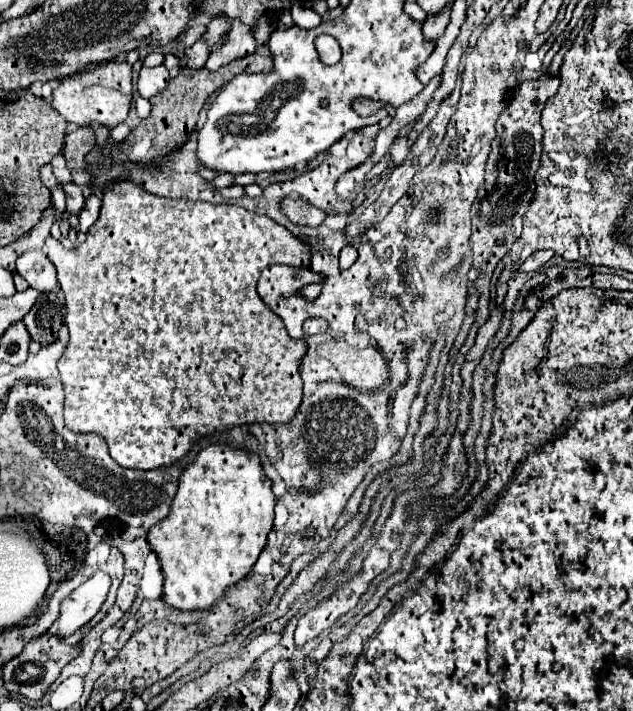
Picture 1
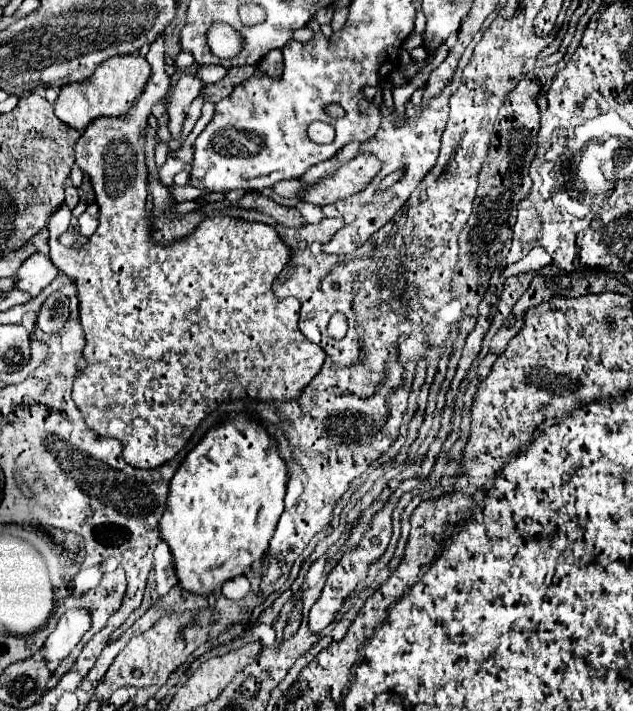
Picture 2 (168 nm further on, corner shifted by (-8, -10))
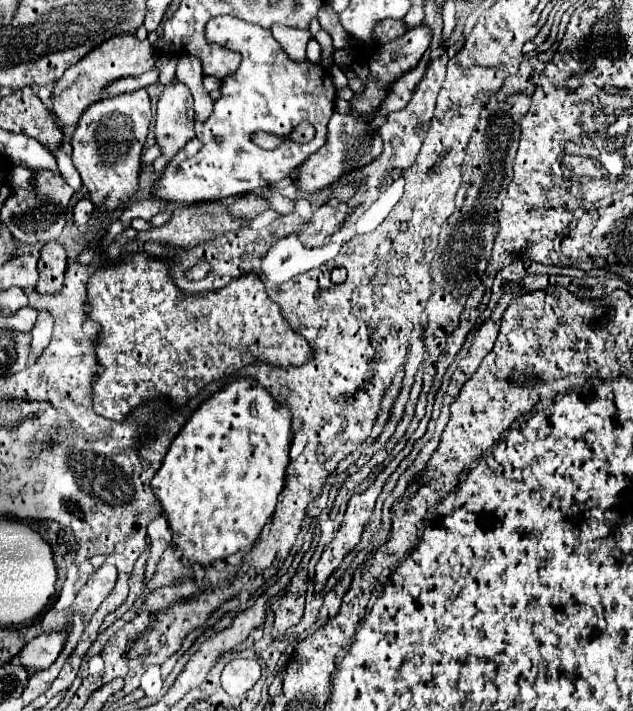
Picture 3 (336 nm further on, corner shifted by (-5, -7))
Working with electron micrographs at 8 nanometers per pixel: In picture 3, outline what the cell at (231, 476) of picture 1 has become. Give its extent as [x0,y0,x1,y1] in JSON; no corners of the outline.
[152,379,290,567]

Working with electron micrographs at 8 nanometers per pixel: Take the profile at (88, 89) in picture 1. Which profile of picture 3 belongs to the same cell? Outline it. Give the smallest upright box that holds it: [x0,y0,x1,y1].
[52,35,158,129]

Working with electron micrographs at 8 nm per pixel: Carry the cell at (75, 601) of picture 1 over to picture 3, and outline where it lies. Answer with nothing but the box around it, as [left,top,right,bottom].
[20,629,70,673]

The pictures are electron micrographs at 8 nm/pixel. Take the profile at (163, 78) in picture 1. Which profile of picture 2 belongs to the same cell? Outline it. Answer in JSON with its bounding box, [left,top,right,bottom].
[49,38,325,468]

